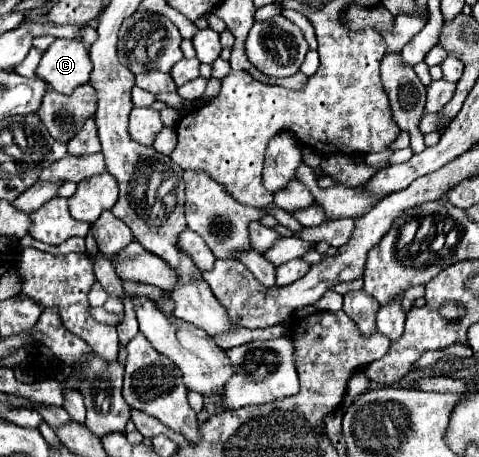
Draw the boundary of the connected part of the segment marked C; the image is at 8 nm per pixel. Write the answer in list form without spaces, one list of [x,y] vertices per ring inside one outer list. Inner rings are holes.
[[[57,39],[37,67],[37,77],[47,81],[51,89],[69,95],[75,87],[89,81],[89,51],[79,39]]]

